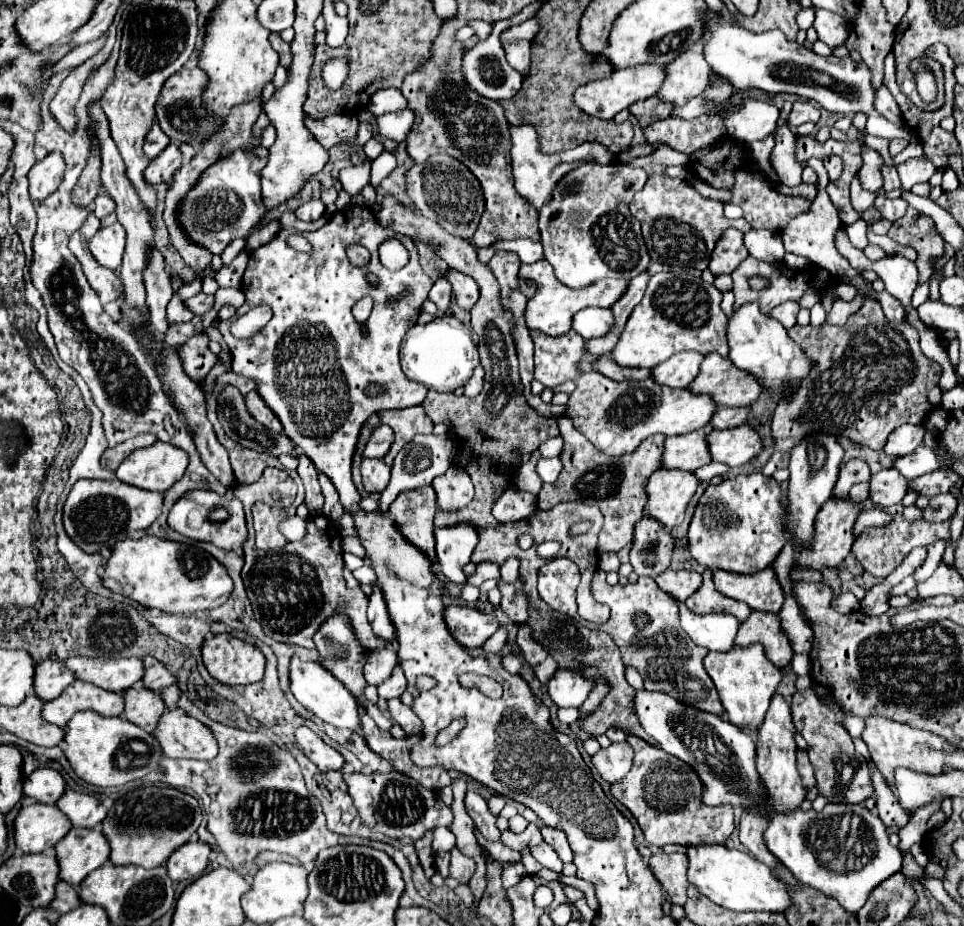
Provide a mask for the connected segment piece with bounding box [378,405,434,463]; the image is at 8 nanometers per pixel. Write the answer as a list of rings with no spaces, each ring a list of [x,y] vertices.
[[[418,405],[418,407],[410,407],[410,409],[396,409],[396,411],[382,411],[378,413],[380,415],[380,421],[390,425],[396,439],[390,447],[390,451],[386,453],[386,461],[392,463],[392,459],[396,457],[396,453],[408,443],[412,441],[414,435],[418,433],[428,433],[432,431],[434,423],[430,421],[430,417],[426,417],[424,409]]]

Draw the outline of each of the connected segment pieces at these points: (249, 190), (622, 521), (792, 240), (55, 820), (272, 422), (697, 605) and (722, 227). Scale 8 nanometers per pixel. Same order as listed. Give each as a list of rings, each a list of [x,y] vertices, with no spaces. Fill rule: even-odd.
[[[234,149],[210,165],[180,201],[176,219],[186,237],[212,255],[220,255],[230,241],[248,237],[266,211],[260,195],[260,173],[266,163],[268,159],[260,159],[244,149]]]
[[[560,417],[558,425],[560,437],[564,439],[564,447],[560,453],[564,469],[554,485],[542,485],[538,507],[548,511],[562,501],[584,501],[600,507],[600,511],[604,513],[604,527],[598,541],[598,553],[618,553],[622,547],[632,543],[634,525],[644,515],[642,501],[646,501],[646,497],[642,497],[642,485],[646,483],[646,477],[650,477],[650,473],[658,469],[658,453],[662,453],[664,437],[648,437],[634,453],[628,453],[626,457],[606,457],[572,427],[570,419]]]
[[[812,157],[812,159],[808,159],[808,165],[810,165],[812,169],[816,169],[816,173],[818,173],[818,185],[816,185],[818,193],[816,193],[816,197],[814,197],[814,201],[812,201],[812,207],[810,207],[806,213],[794,217],[794,219],[780,231],[784,249],[786,249],[788,253],[806,257],[806,259],[812,261],[814,265],[826,267],[826,269],[828,269],[836,279],[840,279],[842,283],[862,285],[862,287],[868,287],[868,289],[872,291],[872,287],[860,277],[860,273],[858,273],[856,269],[852,269],[850,263],[836,251],[834,233],[836,233],[836,229],[840,227],[840,219],[838,219],[838,211],[834,209],[834,205],[832,205],[832,201],[830,201],[830,197],[828,197],[828,193],[826,193],[828,175],[826,175],[826,169],[824,169],[824,165],[822,165],[822,159]]]
[[[34,803],[22,807],[14,819],[14,841],[22,853],[52,849],[72,829],[56,805]]]
[[[250,391],[250,393],[244,397],[244,401],[246,401],[246,407],[248,407],[248,413],[250,413],[260,425],[264,425],[264,427],[268,427],[270,431],[276,431],[276,433],[282,431],[282,425],[280,425],[278,417],[274,417],[274,413],[268,409],[268,405],[262,401],[262,397],[256,395],[256,391]]]
[[[704,571],[704,583],[698,589],[698,593],[694,593],[694,597],[690,597],[690,601],[686,601],[686,607],[696,613],[696,615],[708,615],[708,613],[728,613],[734,615],[740,623],[746,621],[746,617],[750,615],[750,607],[742,605],[740,601],[734,601],[730,597],[722,597],[716,589],[714,583],[710,581],[712,571]]]
[[[664,173],[648,177],[644,189],[634,195],[630,211],[642,223],[642,235],[652,261],[678,267],[694,267],[700,271],[708,267],[710,255],[728,227],[736,227],[744,234],[750,229],[750,225],[744,219],[726,219],[722,203],[704,199],[686,181],[670,179]]]

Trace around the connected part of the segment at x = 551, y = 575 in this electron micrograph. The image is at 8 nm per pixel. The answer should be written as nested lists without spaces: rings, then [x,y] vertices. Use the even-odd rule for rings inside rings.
[[[556,557],[552,561],[546,561],[540,571],[538,571],[538,593],[540,597],[556,611],[560,613],[568,613],[570,617],[578,619],[576,615],[576,590],[578,587],[578,579],[580,579],[580,571],[574,565],[574,561],[564,559],[564,557]]]

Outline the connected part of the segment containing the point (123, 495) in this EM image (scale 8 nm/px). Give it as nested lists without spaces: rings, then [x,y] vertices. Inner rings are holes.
[[[80,479],[74,483],[66,503],[64,503],[64,531],[66,535],[84,551],[98,553],[112,547],[118,539],[130,535],[130,531],[148,529],[162,513],[162,495],[142,491],[118,479],[110,481],[88,481]]]

